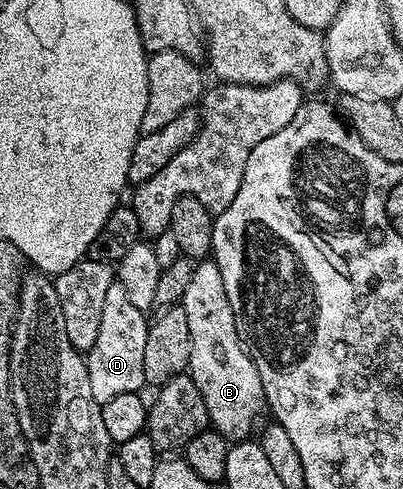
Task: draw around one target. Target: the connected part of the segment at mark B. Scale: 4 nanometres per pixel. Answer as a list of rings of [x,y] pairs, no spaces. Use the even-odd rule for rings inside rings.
[[[202,259],[195,264],[192,283],[188,283],[180,303],[188,314],[188,332],[192,334],[188,372],[196,387],[200,387],[210,425],[227,442],[245,441],[253,434],[250,432],[258,416],[266,409],[266,396],[260,383],[260,371],[256,371],[254,358],[238,334],[234,312],[228,303],[228,291],[224,291],[224,279],[214,260]]]

